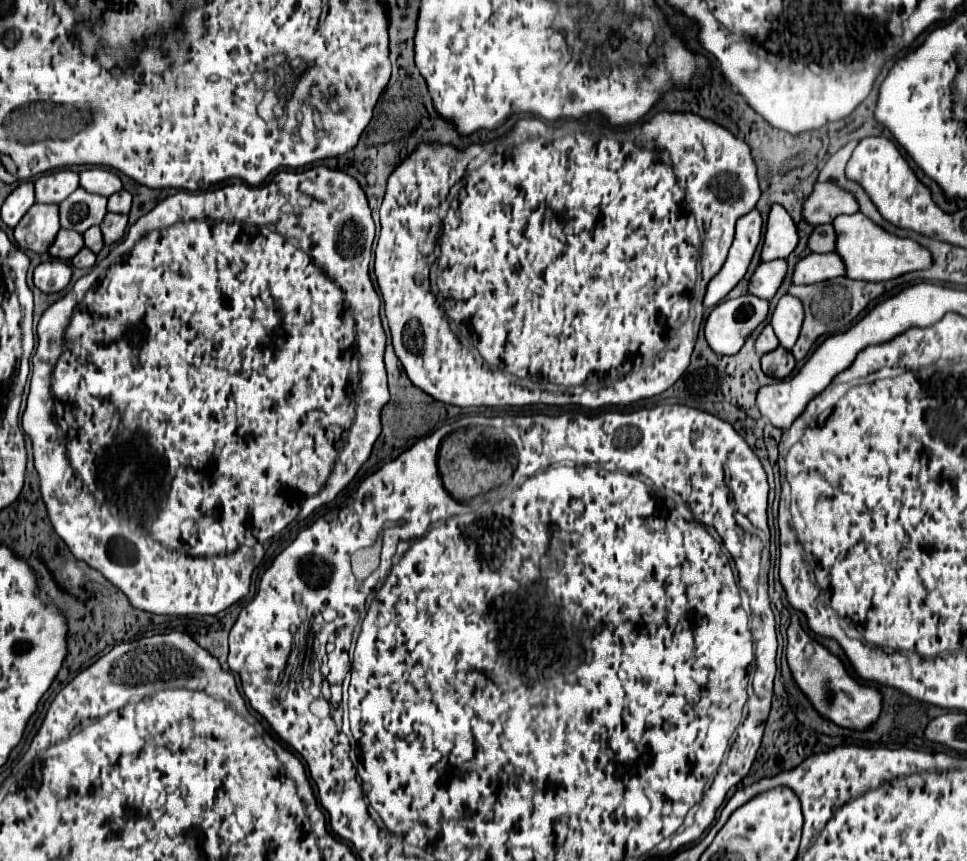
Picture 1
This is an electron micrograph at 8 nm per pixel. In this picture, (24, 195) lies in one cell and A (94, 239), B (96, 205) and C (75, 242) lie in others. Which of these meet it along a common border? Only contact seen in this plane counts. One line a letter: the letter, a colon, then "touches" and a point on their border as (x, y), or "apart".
A: apart
B: apart
C: apart

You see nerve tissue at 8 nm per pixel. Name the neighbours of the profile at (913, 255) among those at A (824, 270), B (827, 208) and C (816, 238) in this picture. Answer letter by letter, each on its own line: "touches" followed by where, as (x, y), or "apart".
A: touches (843, 261)
B: touches (845, 213)
C: touches (836, 236)

